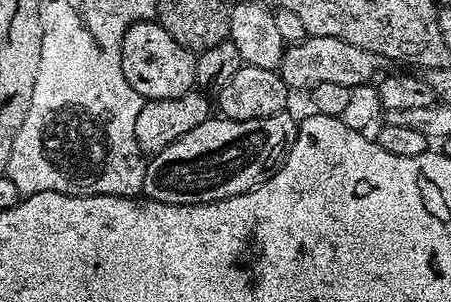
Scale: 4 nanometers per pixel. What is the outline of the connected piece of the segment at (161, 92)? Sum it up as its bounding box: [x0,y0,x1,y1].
[121,20,197,100]

